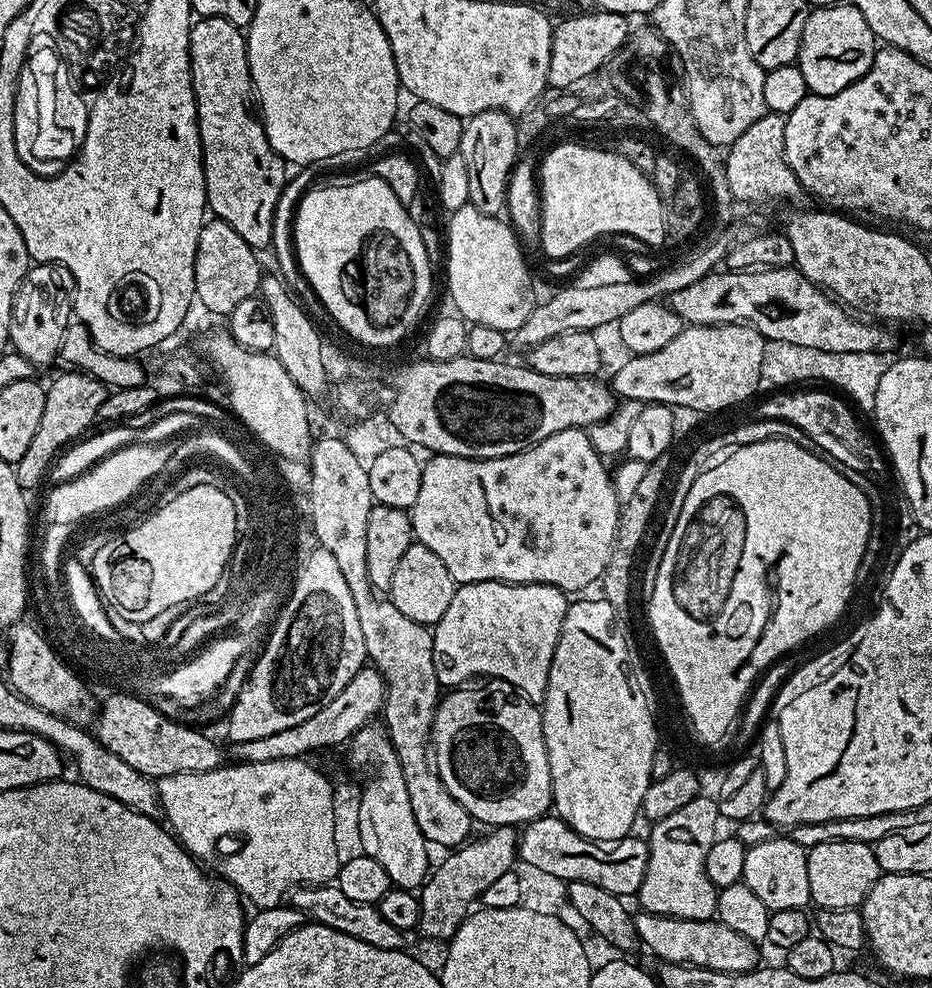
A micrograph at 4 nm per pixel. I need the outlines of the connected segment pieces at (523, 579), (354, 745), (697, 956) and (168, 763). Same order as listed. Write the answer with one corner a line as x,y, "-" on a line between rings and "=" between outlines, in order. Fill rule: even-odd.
585,429
558,430
558,434
550,434
550,438
534,446
518,454
510,454
502,458
471,460
461,456
433,455
429,460
432,461
424,464
422,487
418,490
418,502
414,502
414,506
410,509
412,534
419,543
434,550
434,554
442,558
442,566
450,570
457,585
500,580
503,584
549,584
562,589
566,594
580,594
583,593
580,592
583,588
590,587
592,583
595,585
601,579
603,570
606,569
606,562
610,559
611,547
614,546
622,503
616,496
610,468
608,470
604,465
607,464
605,457
596,452
=
380,722
359,728
352,735
346,751
349,766
364,779
360,805
356,808
356,832
360,835
359,851
374,858
374,862
380,863
382,870
386,870
397,889
419,889
430,875
430,845
422,830
418,830
414,810
410,810
410,794
406,791
402,762
398,762
398,754
394,750
392,739
388,737
388,729
=
643,910
635,913
636,938
665,964
690,964
694,968
709,968
719,972
749,972
761,963
756,953
757,941
730,930
719,919
673,920
671,916
659,916
=
112,694
108,701
101,703
98,708
98,715
95,717
94,735
102,746
106,746
126,766
134,766
143,776
149,778
163,778
182,774
183,772
209,772
221,767
220,748
207,736
207,731
201,730
196,726
178,724
176,721
166,718
156,709
155,703
135,695

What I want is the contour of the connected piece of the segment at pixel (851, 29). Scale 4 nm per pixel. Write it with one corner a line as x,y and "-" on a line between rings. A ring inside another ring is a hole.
838,2
834,6
812,8
806,18
806,26
800,39
798,63
802,78
806,78
809,93
829,96
844,92
858,78
870,70
878,51
876,35
866,26
866,18
850,2

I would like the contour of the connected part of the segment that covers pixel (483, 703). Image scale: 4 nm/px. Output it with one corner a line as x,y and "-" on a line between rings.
489,683
489,688
460,686
449,691
436,707
434,763
449,794
484,826
523,826
552,808
550,762
544,741
541,709
520,695
511,684

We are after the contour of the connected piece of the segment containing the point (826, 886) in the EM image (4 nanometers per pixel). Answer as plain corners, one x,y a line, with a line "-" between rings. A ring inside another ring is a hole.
822,842
822,846
809,848
806,870
810,874
812,904
820,910
859,909
882,875
875,847
862,842

